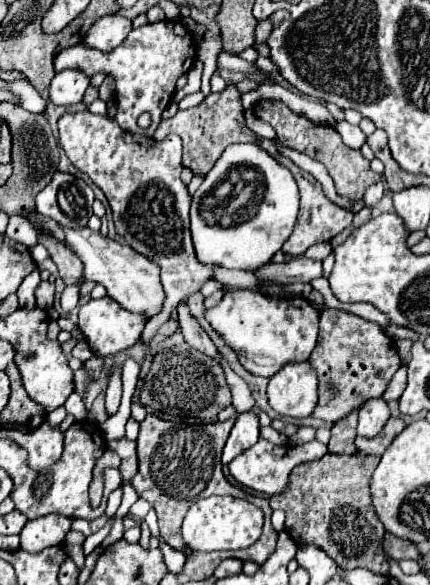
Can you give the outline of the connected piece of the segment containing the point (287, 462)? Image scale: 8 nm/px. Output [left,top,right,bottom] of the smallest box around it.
[230,439,328,495]

